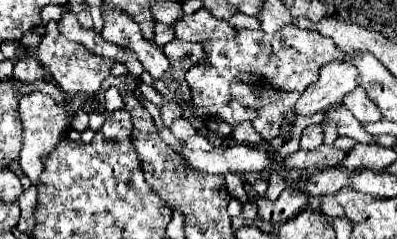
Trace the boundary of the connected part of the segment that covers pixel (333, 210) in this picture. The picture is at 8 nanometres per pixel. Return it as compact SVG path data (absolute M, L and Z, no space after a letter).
M320 197L320 201L322 201L322 213L324 215L328 215L332 219L344 215L342 207L338 207L338 203L334 203L334 197Z

